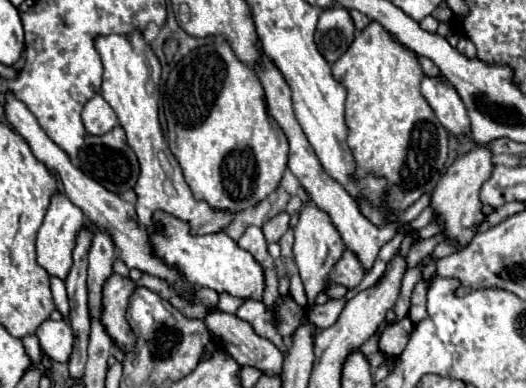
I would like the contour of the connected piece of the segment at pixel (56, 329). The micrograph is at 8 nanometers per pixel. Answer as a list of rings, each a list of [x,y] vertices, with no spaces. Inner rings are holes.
[[[45,320],[37,332],[41,340],[43,352],[55,360],[55,362],[67,362],[71,356],[71,346],[73,346],[73,330],[69,328],[67,320]]]

